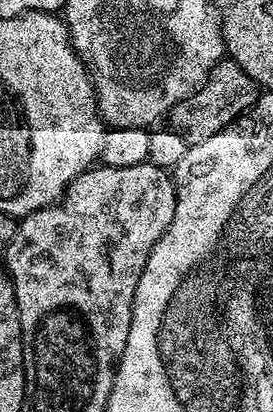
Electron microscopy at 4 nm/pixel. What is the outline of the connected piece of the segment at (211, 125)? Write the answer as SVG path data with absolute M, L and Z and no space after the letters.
M223 60L214 67L213 74L199 90L171 108L168 126L188 144L208 140L208 136L216 136L216 132L225 130L239 121L253 107L255 101L256 84L248 76L248 72L244 72L240 64Z

